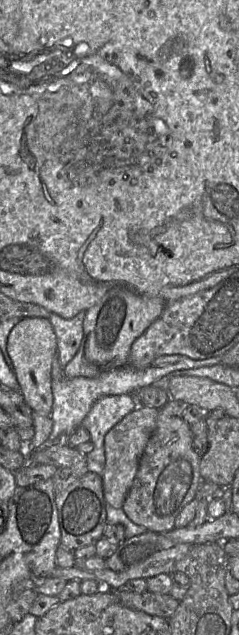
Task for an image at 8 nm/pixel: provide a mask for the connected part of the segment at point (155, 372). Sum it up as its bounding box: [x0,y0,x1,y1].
[51,356,221,438]

